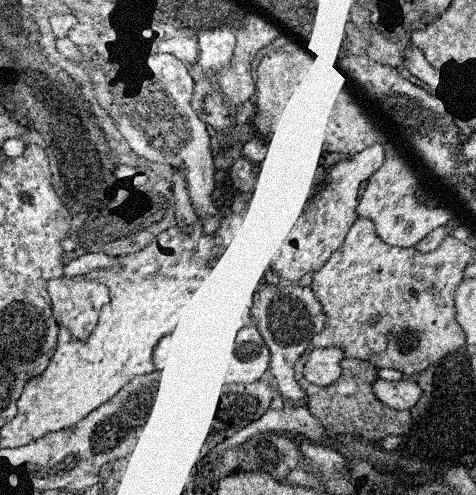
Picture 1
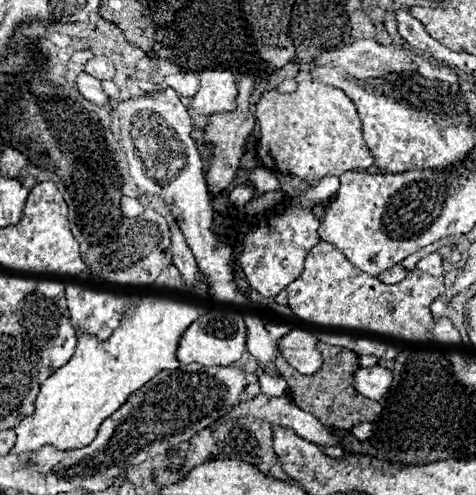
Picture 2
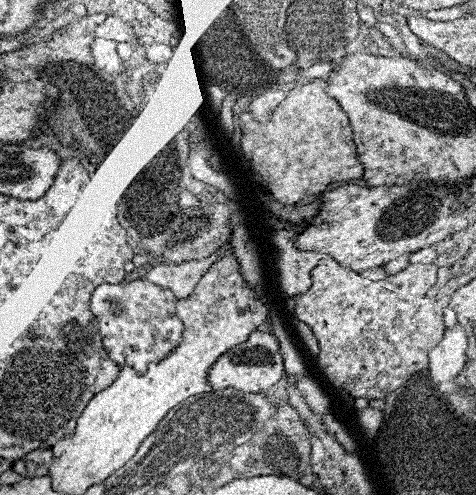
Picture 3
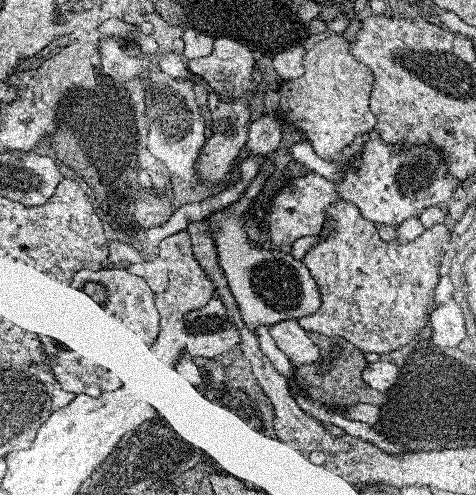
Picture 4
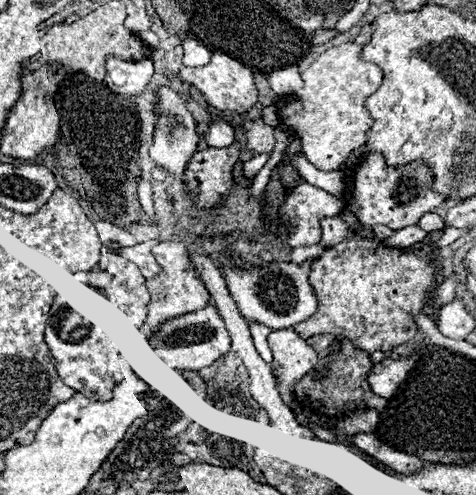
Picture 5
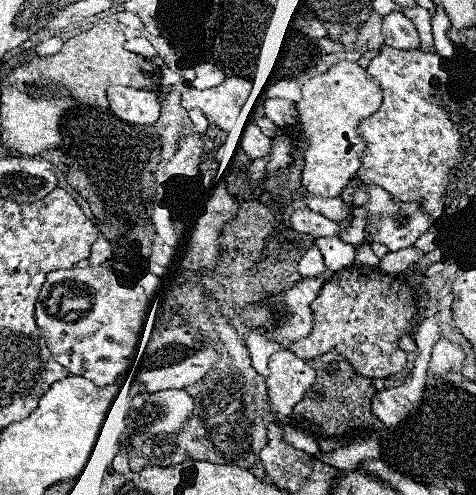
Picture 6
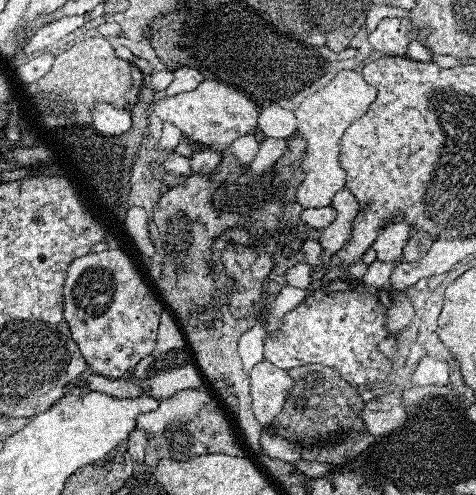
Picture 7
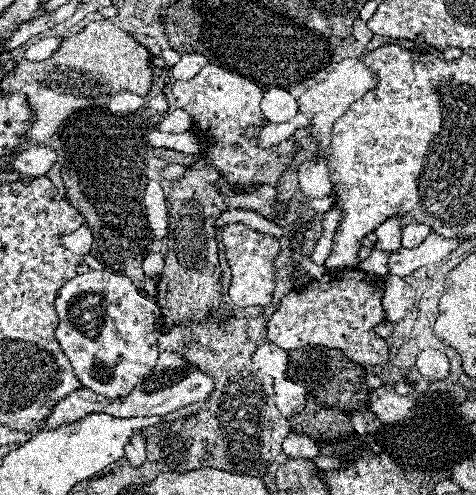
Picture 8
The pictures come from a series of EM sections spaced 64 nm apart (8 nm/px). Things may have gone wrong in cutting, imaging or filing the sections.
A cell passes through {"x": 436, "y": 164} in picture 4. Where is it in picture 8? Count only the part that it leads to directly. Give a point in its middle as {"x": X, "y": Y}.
{"x": 390, "y": 233}

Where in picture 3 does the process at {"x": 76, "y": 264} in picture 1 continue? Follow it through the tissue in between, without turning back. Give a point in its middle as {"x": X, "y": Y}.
{"x": 182, "y": 279}

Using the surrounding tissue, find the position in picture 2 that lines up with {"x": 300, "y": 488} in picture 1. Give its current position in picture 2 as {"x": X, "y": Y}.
{"x": 281, "y": 483}

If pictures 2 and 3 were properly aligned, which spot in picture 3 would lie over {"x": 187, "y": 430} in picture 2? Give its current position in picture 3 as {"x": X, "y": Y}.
{"x": 223, "y": 447}

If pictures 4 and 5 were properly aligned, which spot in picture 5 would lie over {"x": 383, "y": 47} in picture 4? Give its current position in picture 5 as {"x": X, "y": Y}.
{"x": 389, "y": 41}

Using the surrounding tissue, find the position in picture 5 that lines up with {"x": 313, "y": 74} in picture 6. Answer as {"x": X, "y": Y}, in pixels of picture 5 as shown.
{"x": 316, "y": 63}

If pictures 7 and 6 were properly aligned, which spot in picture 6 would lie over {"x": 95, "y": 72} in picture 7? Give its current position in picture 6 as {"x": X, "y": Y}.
{"x": 111, "y": 61}

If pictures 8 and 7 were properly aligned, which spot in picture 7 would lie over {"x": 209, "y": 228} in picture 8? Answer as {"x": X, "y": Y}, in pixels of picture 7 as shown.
{"x": 203, "y": 247}

